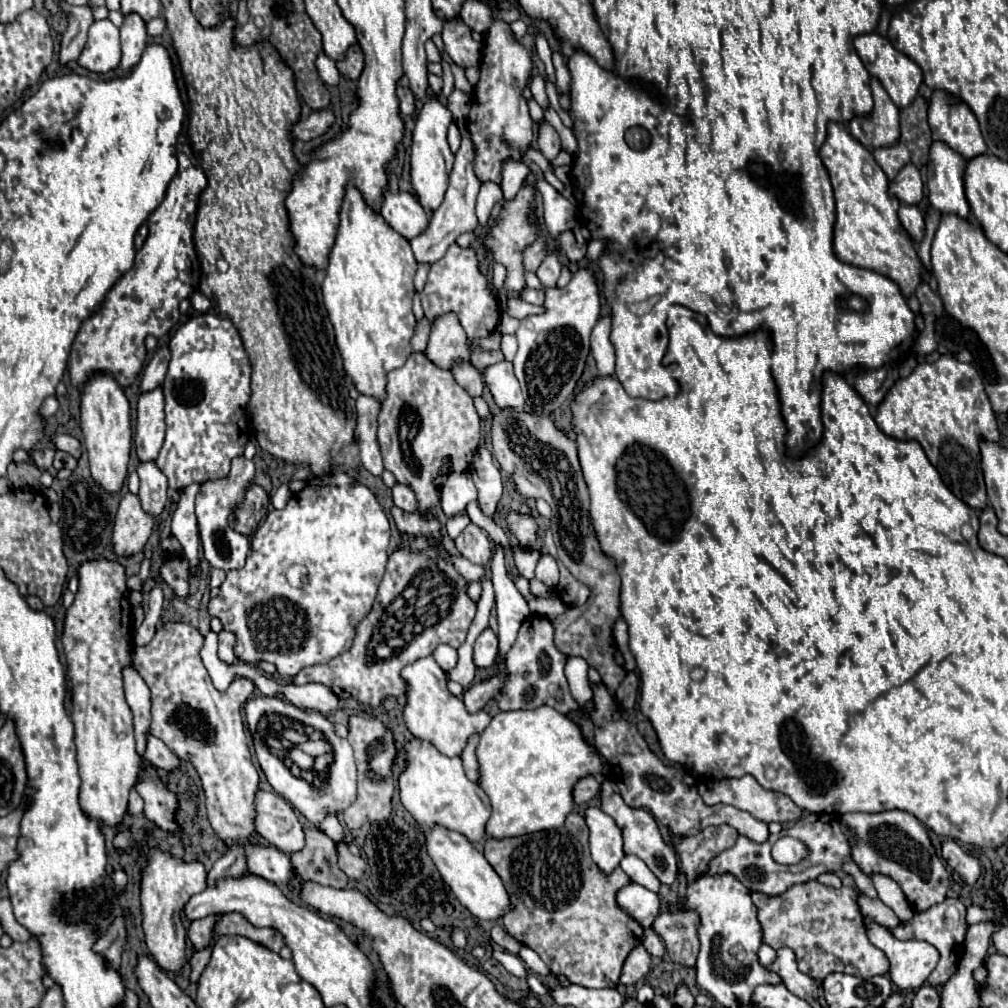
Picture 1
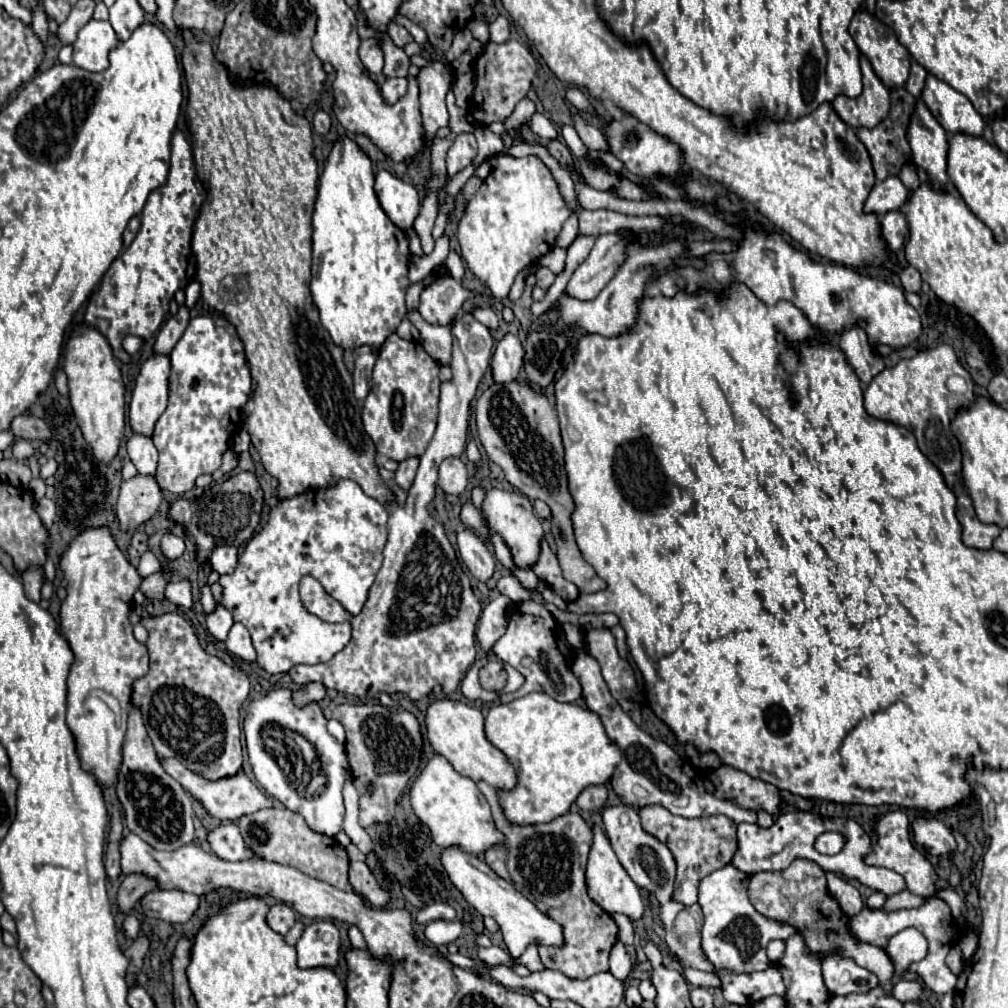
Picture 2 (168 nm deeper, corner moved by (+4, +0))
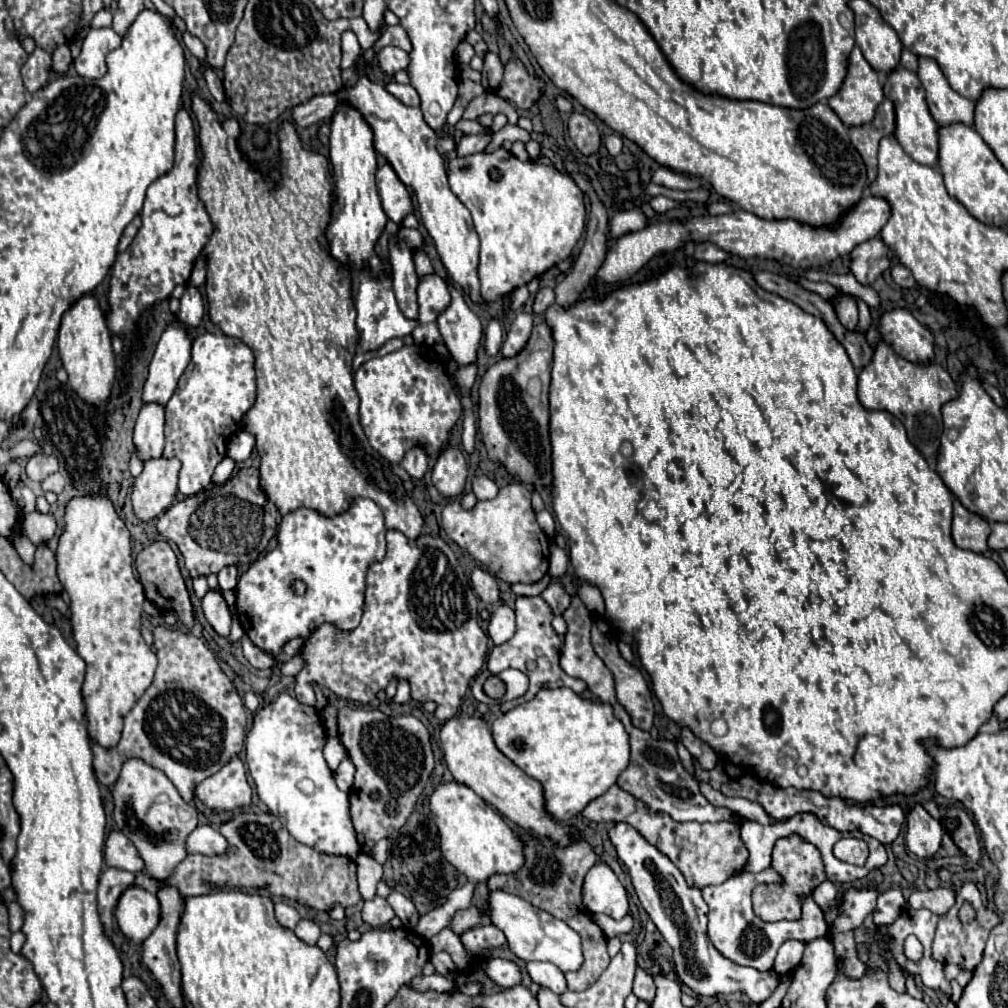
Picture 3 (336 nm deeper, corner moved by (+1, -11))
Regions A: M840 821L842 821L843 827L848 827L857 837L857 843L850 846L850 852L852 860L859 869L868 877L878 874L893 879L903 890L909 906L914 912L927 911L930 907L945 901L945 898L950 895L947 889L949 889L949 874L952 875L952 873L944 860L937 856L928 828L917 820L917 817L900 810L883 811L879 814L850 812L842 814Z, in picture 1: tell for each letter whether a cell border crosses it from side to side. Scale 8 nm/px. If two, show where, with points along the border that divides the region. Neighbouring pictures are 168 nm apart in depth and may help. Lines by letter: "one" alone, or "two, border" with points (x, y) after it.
A: one

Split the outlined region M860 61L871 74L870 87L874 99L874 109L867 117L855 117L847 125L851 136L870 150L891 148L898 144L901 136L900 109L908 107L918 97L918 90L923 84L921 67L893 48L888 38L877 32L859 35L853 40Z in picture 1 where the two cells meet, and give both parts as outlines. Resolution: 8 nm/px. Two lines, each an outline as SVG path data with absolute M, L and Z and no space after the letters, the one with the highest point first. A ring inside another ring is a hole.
M877 32L859 35L853 40L853 46L857 51L858 57L860 57L860 61L865 65L867 72L883 85L891 101L898 109L908 107L918 97L919 87L924 82L921 67L916 65L915 61L909 59L907 55L894 49L888 38L881 37Z
M871 78L874 109L867 117L855 117L847 125L851 136L870 150L891 148L901 136L900 109L893 104L883 85Z

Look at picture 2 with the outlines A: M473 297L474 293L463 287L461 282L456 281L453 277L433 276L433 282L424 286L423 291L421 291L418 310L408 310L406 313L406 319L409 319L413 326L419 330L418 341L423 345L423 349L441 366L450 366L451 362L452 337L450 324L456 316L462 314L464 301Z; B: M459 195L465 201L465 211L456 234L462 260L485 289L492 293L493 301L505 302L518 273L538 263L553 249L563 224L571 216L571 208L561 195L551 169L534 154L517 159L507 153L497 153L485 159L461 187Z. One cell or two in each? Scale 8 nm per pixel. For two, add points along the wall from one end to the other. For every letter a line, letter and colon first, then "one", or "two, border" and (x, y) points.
A: two, border (418, 310), (429, 322), (449, 326)
B: one

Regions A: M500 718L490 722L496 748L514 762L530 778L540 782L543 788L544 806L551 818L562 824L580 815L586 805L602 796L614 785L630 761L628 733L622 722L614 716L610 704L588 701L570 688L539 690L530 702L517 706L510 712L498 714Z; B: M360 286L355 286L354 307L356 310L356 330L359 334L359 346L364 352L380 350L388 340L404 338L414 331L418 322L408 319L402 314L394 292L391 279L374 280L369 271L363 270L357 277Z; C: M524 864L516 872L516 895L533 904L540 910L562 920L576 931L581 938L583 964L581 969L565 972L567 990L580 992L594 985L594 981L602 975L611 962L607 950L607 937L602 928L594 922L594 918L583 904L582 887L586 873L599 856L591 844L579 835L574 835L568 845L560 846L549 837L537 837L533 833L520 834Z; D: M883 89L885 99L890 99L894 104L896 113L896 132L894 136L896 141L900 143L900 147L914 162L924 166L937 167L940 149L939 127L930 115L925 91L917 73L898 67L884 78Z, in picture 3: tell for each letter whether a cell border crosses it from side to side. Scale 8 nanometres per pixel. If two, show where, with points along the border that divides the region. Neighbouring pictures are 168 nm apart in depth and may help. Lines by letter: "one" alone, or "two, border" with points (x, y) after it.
A: one
B: one
C: one
D: one

